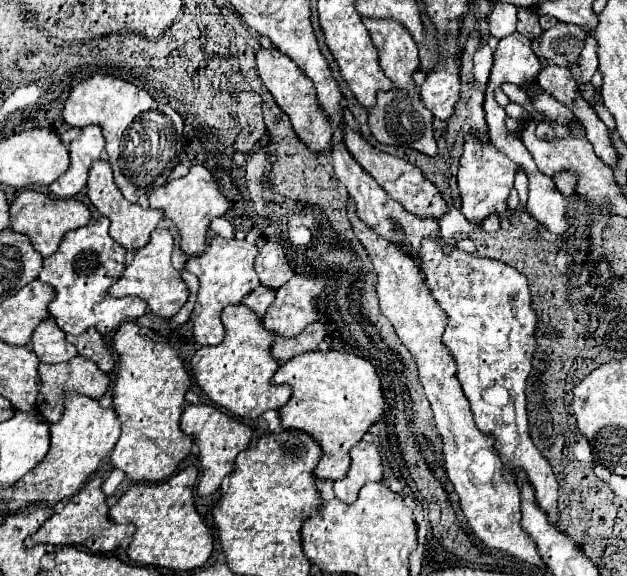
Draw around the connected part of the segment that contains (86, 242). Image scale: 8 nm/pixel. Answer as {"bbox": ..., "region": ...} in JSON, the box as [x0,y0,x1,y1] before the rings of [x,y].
{"bbox":[39,216,145,336],"region":[[[103,216],[95,224],[67,232],[59,250],[43,260],[39,278],[51,284],[57,292],[57,298],[49,304],[49,314],[57,320],[65,334],[79,336],[89,328],[97,328],[103,336],[107,336],[125,320],[135,320],[145,312],[145,300],[139,300],[137,296],[113,298],[109,294],[109,288],[125,270],[125,256],[127,250],[109,236],[109,220]]]}

